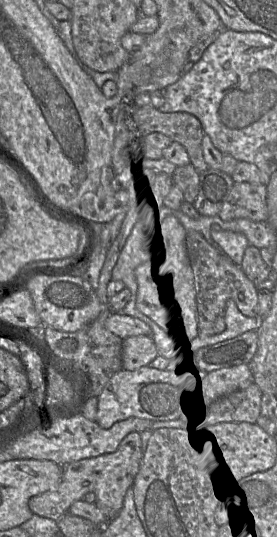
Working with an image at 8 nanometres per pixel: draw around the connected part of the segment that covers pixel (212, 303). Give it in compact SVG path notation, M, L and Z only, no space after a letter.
M188 232L186 247L191 268L196 278L198 312L205 338L222 333L225 328L225 306L229 299L235 301L239 311L249 318L261 318L258 289L246 276L241 266L236 265L216 244L205 239L200 232Z

